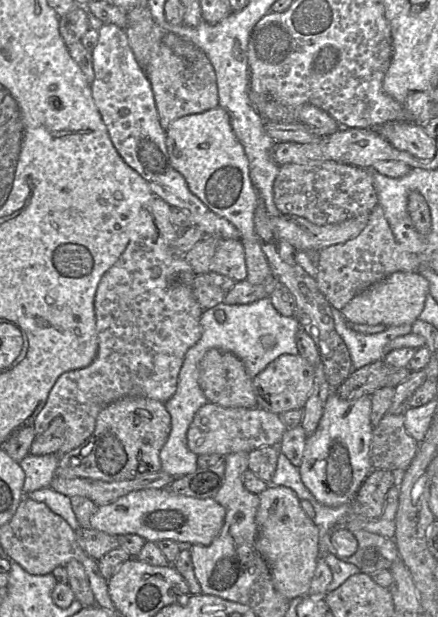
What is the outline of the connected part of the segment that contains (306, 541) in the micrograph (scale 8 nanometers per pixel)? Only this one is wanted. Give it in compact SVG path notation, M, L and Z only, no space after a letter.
M268 485L258 496L260 503L256 514L256 548L269 566L273 584L276 590L290 601L298 596L306 596L320 557L319 530L313 519L302 509L301 501L292 489Z

